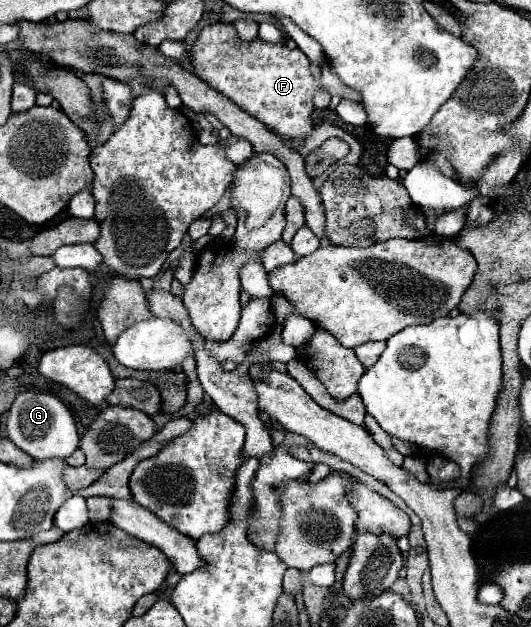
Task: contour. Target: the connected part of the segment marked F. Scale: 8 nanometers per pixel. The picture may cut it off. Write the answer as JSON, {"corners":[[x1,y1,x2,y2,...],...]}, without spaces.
{"corners":[[224,22,204,26,198,32,194,46,190,48,190,60,194,74,202,82,224,94,236,106,242,106,244,112,252,114,284,140,306,138,312,132,312,98,316,90,326,90,328,94,340,98,344,96,350,100,360,100,360,94,346,88,328,62,322,64,320,78,314,78,310,74,308,56,298,48,290,50,286,44,272,44,262,38,244,42,238,38,236,28]]}

